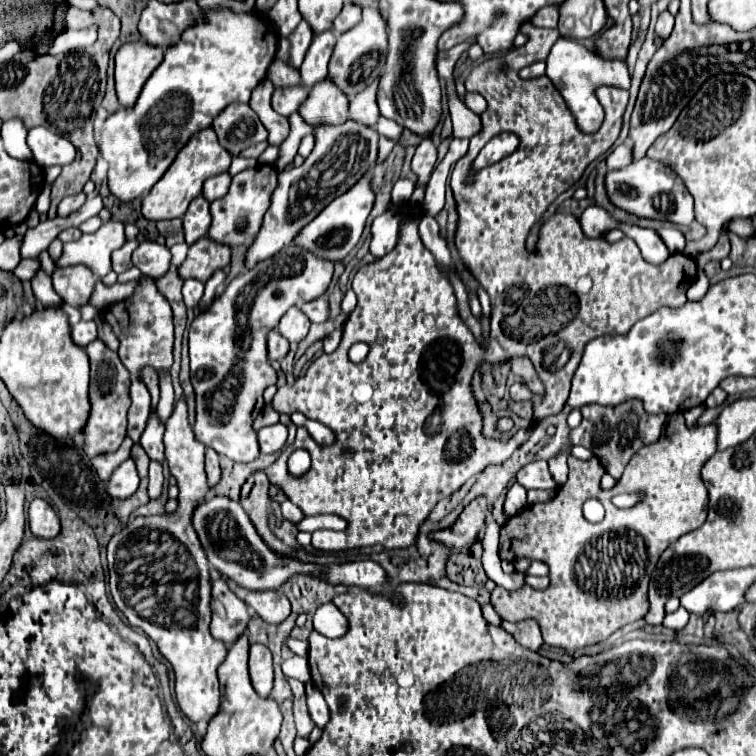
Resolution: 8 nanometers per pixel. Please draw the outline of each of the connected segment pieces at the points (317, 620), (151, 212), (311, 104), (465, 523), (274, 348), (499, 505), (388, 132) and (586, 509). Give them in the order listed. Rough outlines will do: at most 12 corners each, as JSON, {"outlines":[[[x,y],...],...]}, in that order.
{"outlines":[[[333,602],[317,608],[313,626],[327,638],[349,630],[347,618]],[[205,128],[181,148],[143,198],[143,216],[185,214],[207,178],[227,172],[231,154]],[[331,80],[311,88],[299,114],[313,128],[343,124],[347,96]],[[485,496],[471,500],[451,528],[427,534],[431,542],[469,556],[481,554],[489,512]],[[277,330],[267,336],[269,360],[289,352],[289,342]],[[505,492],[495,502],[491,514],[499,528],[507,526],[507,516],[503,510]],[[380,116],[376,125],[380,136],[397,140],[401,127]],[[589,499],[583,505],[588,521],[601,521],[604,508],[598,500]]]}

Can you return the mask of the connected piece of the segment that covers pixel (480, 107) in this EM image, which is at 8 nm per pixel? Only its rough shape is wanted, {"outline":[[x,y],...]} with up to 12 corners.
{"outline":[[465,92],[463,102],[471,112],[481,114],[487,108],[477,92]]}

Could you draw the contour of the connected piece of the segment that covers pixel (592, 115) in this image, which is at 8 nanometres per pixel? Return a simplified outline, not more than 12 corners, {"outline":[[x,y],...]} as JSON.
{"outline":[[569,38],[547,56],[547,76],[579,128],[595,132],[601,84],[629,90],[627,64]]}

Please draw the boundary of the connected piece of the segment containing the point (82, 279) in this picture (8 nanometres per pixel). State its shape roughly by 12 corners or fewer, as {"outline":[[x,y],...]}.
{"outline":[[83,264],[55,268],[53,288],[73,308],[89,302],[97,276]]}

